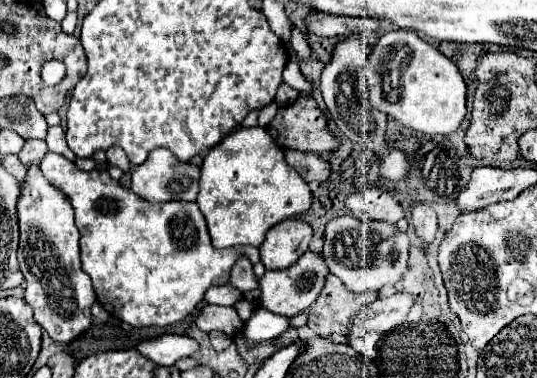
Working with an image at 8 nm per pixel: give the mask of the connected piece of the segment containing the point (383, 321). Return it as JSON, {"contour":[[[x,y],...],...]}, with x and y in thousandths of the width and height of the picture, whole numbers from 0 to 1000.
{"contour":[[[734,775],[719,791],[700,791],[685,812],[670,823],[648,860],[652,892],[674,892],[682,881],[723,881],[726,870],[752,854],[764,812],[767,812],[767,780],[760,775]]]}

